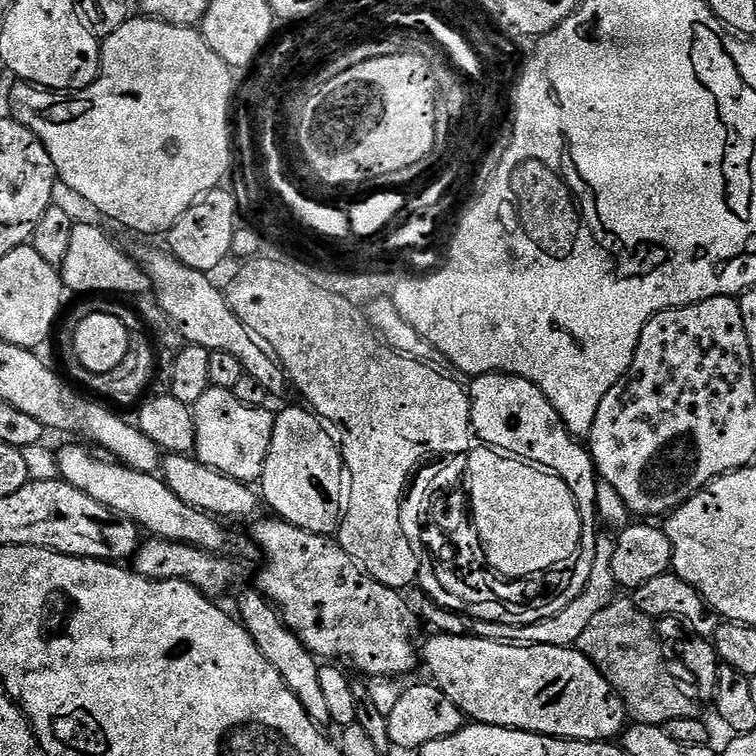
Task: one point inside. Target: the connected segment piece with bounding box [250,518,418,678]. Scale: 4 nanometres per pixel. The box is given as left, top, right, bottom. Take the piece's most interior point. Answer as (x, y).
(327, 600)

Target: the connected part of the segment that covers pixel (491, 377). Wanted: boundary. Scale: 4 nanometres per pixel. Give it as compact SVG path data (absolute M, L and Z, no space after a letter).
M485 374L475 377L471 384L472 431L475 439L481 445L539 464L541 468L561 476L566 486L570 486L576 505L580 508L582 528L588 532L595 531L598 526L596 463L587 447L564 425L546 394L542 394L542 390L538 390L532 381L507 374Z

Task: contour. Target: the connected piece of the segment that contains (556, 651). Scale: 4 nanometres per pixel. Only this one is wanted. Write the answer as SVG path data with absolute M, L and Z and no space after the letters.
M432 634L428 641L422 644L422 664L428 667L431 679L437 688L441 688L458 706L464 711L465 717L469 721L477 724L489 724L499 728L513 728L519 732L536 732L540 736L555 736L562 740L590 740L593 742L608 742L613 738L619 737L626 727L626 713L624 703L620 695L614 691L608 683L608 677L604 676L596 669L585 656L575 647L559 648L558 646L542 646L541 644L505 644L502 640L487 640L475 634L467 636L447 636L441 634Z

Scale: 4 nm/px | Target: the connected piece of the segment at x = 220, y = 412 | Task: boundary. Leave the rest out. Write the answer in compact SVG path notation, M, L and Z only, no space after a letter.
M210 387L196 404L191 405L196 431L194 456L205 466L222 475L249 486L260 479L266 454L270 450L270 438L274 430L275 415L267 407L251 408L232 393L232 390Z

